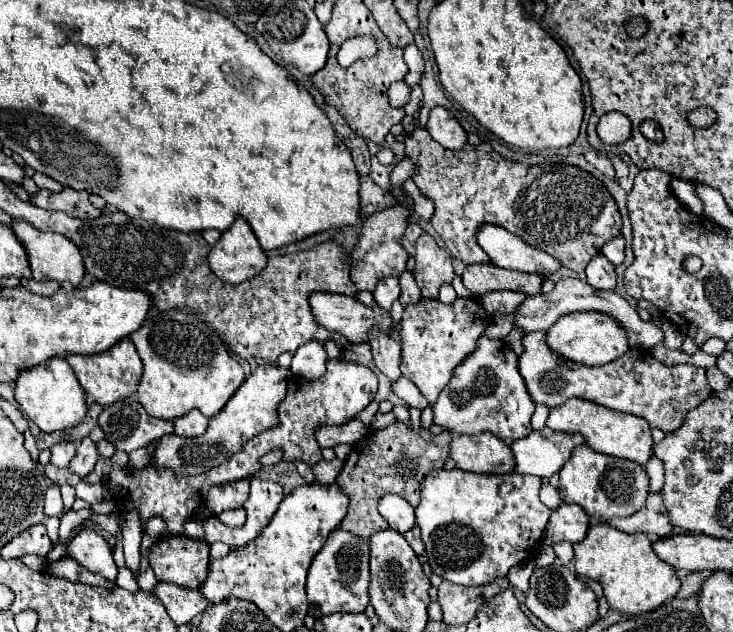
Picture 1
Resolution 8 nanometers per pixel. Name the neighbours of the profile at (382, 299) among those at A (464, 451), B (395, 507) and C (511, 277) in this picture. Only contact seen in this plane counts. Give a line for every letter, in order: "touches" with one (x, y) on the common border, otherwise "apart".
A: apart
B: apart
C: apart

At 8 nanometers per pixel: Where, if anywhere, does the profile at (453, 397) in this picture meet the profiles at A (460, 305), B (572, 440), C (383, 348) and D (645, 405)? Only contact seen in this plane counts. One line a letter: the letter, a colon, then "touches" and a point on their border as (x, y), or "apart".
A: touches (456, 367)
B: touches (521, 438)
C: apart
D: touches (524, 382)

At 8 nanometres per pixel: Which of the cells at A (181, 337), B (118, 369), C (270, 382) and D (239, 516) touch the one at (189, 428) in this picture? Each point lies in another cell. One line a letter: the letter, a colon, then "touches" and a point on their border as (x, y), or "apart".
A: touches (189, 412)
B: apart
C: touches (193, 436)
D: apart

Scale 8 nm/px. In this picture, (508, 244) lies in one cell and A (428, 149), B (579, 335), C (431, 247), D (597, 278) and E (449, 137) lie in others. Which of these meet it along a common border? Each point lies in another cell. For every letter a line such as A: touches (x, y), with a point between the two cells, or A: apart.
A: touches (516, 236)
B: apart
C: apart
D: apart
E: apart

